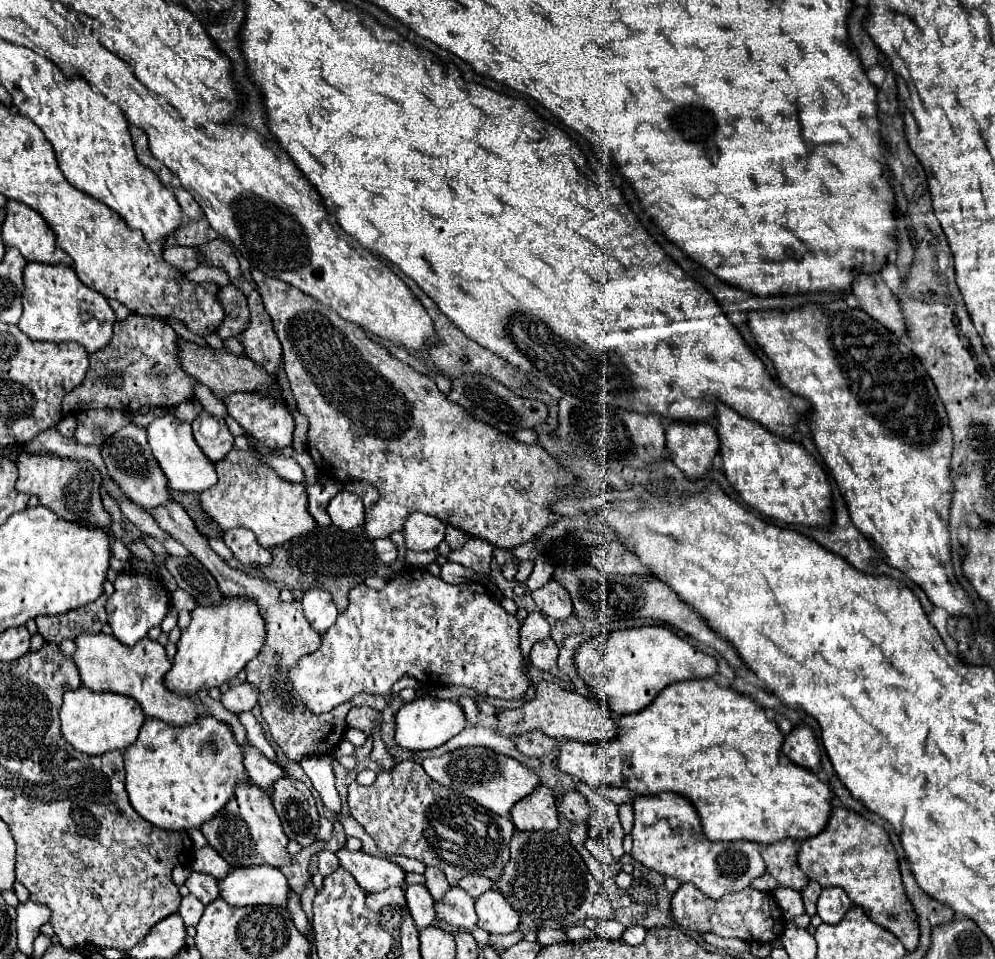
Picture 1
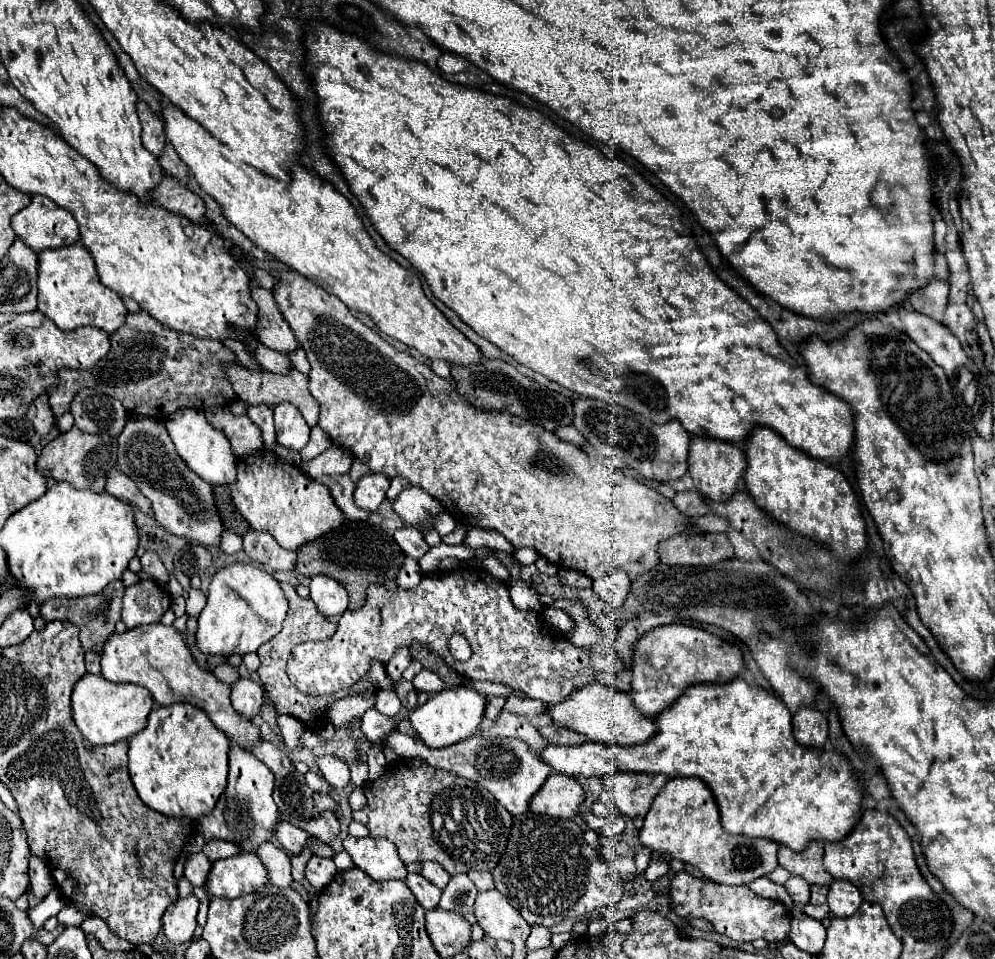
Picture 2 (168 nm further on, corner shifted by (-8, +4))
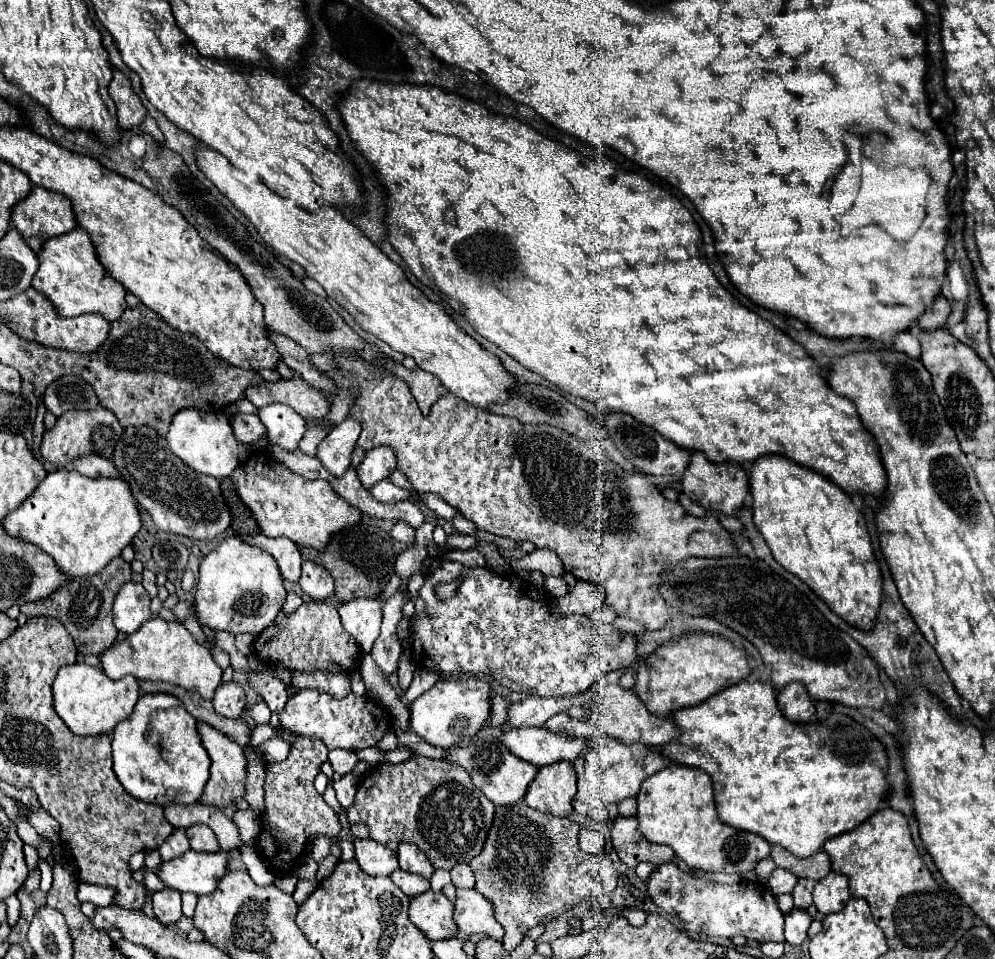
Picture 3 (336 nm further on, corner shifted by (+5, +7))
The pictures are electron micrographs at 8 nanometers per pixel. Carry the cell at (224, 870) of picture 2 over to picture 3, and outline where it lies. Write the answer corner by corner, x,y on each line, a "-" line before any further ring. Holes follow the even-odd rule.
189,850
187,854
163,862
159,870
159,878
173,890
179,892
195,892
197,896
205,896
215,892
219,880
229,872
229,856
225,852
203,854

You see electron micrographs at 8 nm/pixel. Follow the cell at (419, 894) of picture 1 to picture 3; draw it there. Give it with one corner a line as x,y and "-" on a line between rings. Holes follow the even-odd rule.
395,870
391,874
391,880
409,896
409,898
415,898
423,892
429,890
429,882
423,880
423,876
415,876
411,872
403,872
403,870

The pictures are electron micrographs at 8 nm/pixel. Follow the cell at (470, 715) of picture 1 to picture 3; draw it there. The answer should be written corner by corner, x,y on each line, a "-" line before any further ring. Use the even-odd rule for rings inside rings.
491,696
491,718
489,718
489,722
495,726
495,728
499,728
501,724
503,724
503,720
505,720
505,716
507,716
507,698
503,698
503,696

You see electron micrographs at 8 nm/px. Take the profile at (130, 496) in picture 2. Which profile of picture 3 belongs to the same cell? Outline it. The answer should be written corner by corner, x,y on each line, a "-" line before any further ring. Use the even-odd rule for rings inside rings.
89,454
89,456
81,456
73,468
77,472
83,472
83,476
87,478
109,478
109,476
119,476
119,472
115,470
113,462
109,462
107,458
101,458
101,456
95,456
95,454

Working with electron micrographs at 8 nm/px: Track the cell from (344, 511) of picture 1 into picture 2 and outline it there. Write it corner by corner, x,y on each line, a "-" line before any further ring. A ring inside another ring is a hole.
368,473
358,481
354,491
354,501
362,509
376,511
380,503
386,499
388,487
390,487
390,479
384,473

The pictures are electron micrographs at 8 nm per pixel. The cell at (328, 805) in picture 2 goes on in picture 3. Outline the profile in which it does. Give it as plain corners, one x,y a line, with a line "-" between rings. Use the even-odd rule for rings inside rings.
299,736
285,762
267,764
265,768
265,816
257,848
279,872
287,872
297,866
299,858
303,856
303,848
307,848
311,838
317,834
333,838
341,830
335,810
313,788
313,778
317,776
319,766
327,760
327,754
329,750
325,744
321,744
321,740

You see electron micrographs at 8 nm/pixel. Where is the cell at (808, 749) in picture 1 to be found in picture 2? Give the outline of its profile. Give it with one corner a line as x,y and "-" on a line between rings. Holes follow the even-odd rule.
800,707
792,717
794,737
798,743
806,747
824,747
828,739
828,723
826,717
814,707

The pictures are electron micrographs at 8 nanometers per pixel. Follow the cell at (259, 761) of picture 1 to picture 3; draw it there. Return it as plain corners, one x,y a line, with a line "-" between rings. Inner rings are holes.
149,618
139,630
127,634
121,642
115,642
99,658
103,672
111,680
121,680
131,674
139,682
169,682
197,692
203,700
211,700
215,688
221,684
221,668
215,664
209,650
201,646
181,622
167,622
163,618

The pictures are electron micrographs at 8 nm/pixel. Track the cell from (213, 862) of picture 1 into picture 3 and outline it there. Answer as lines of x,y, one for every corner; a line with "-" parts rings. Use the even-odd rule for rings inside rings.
197,824
197,826
187,828
187,838
189,838
191,848
195,852
219,852
221,850
215,834
207,826
199,826

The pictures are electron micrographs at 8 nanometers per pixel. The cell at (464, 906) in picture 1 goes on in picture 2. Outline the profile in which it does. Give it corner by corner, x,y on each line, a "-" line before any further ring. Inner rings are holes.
456,875
450,877
448,887
442,891
440,907
448,911
456,911
460,915
474,911
474,899
476,899
476,887
468,879
468,875

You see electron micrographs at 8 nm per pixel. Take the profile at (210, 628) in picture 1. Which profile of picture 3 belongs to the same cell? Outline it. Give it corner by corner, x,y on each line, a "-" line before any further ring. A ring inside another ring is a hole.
239,536
223,540
217,550
207,554
201,562
197,592
195,592
195,616
203,628
213,632
237,634
261,634
277,616
285,602
283,576
277,564
263,550
243,544

